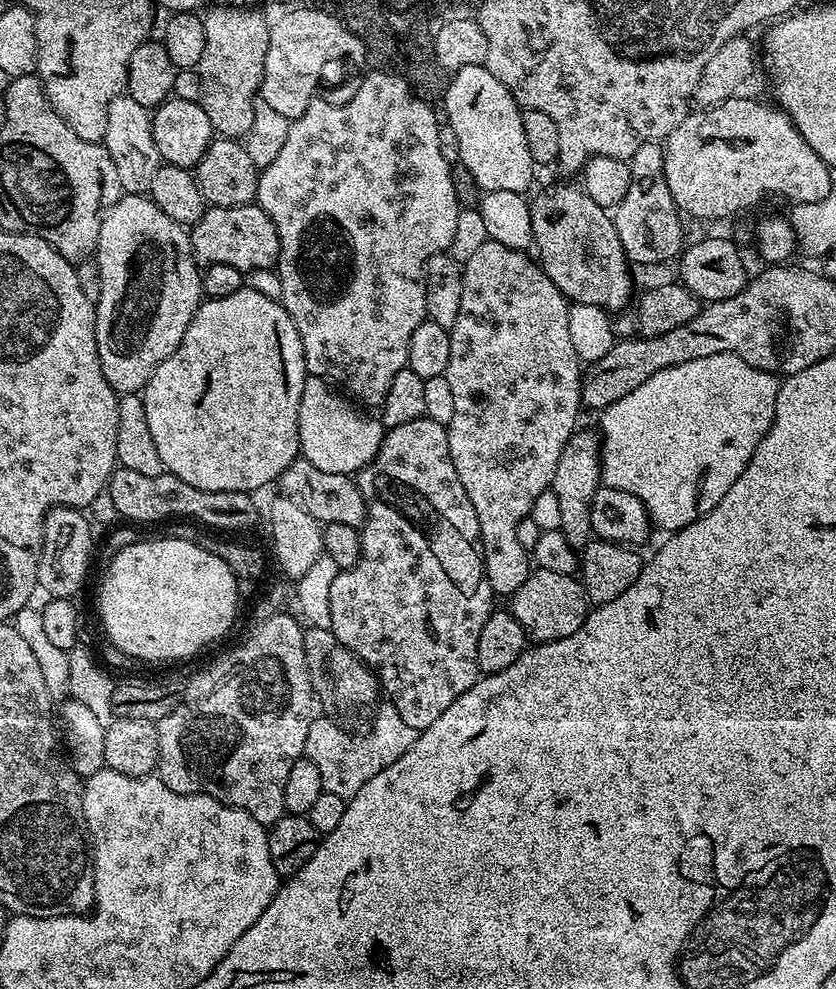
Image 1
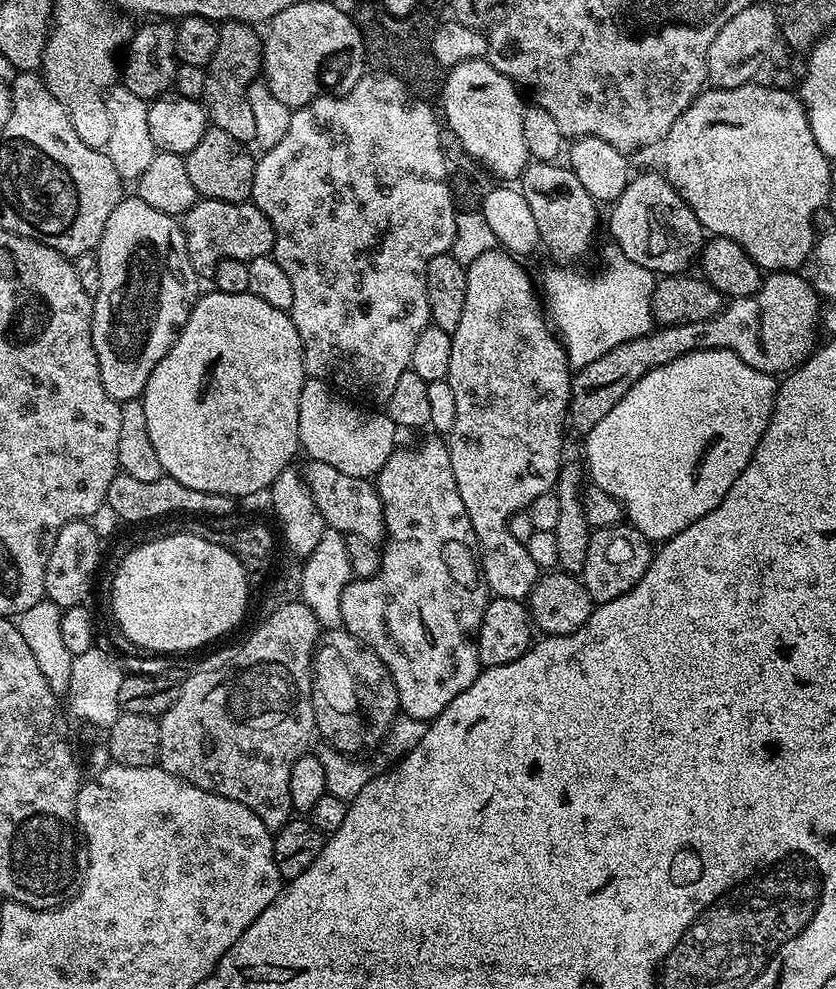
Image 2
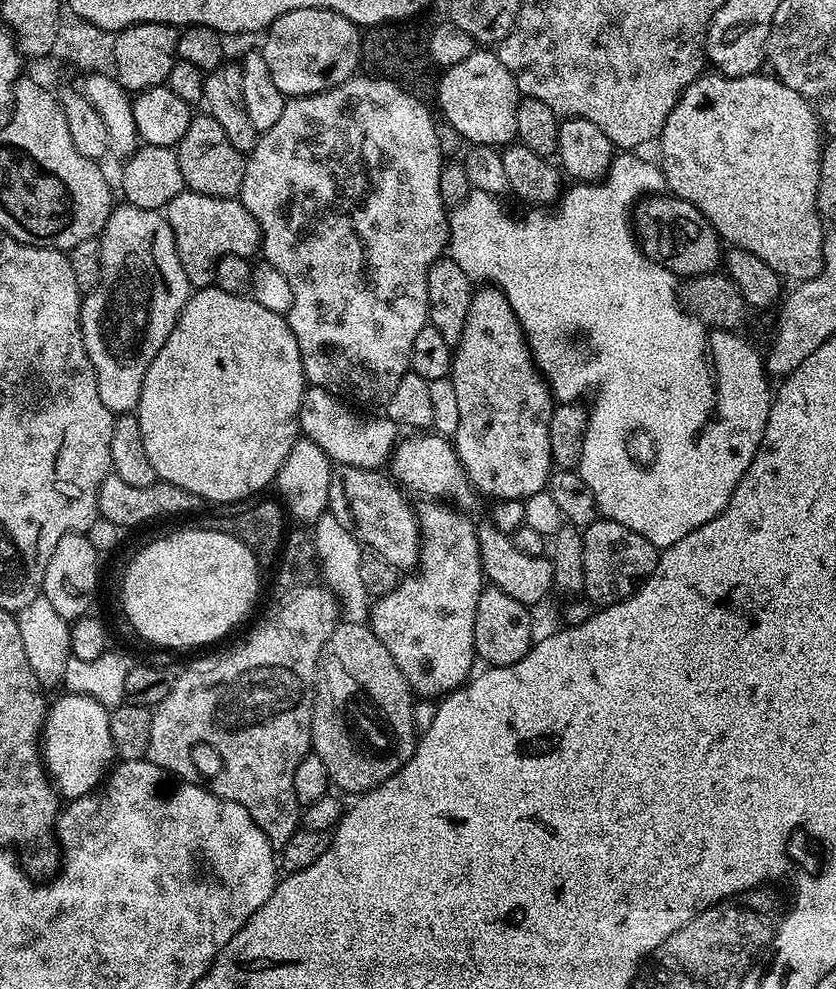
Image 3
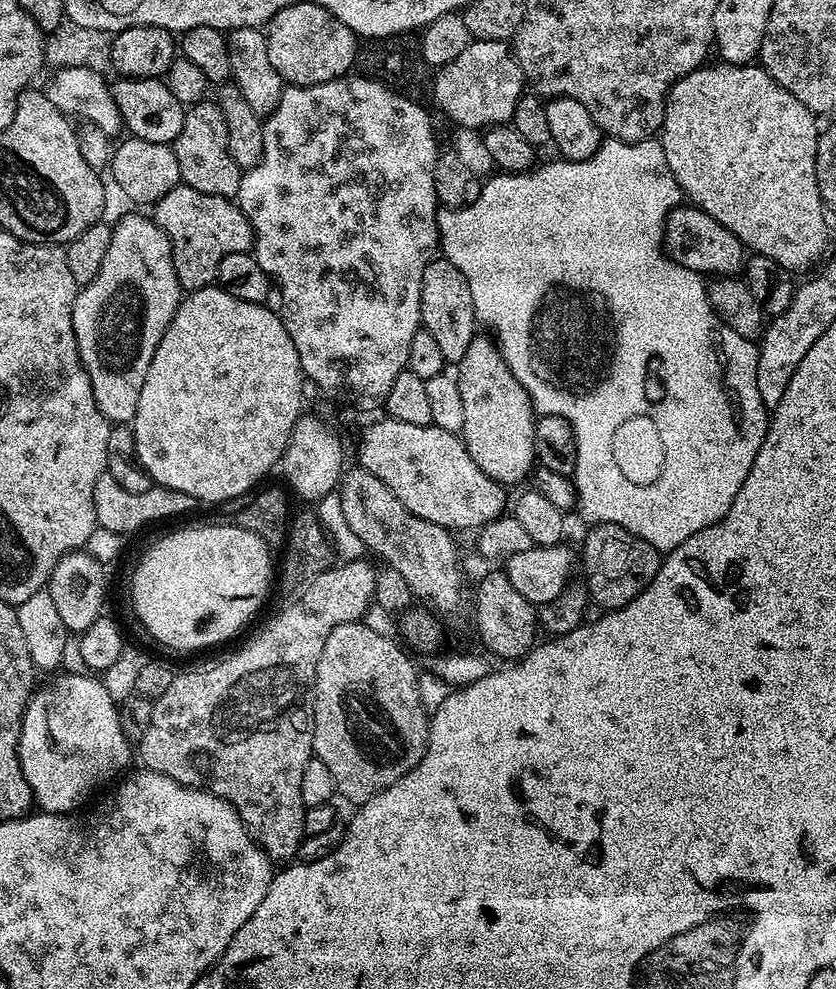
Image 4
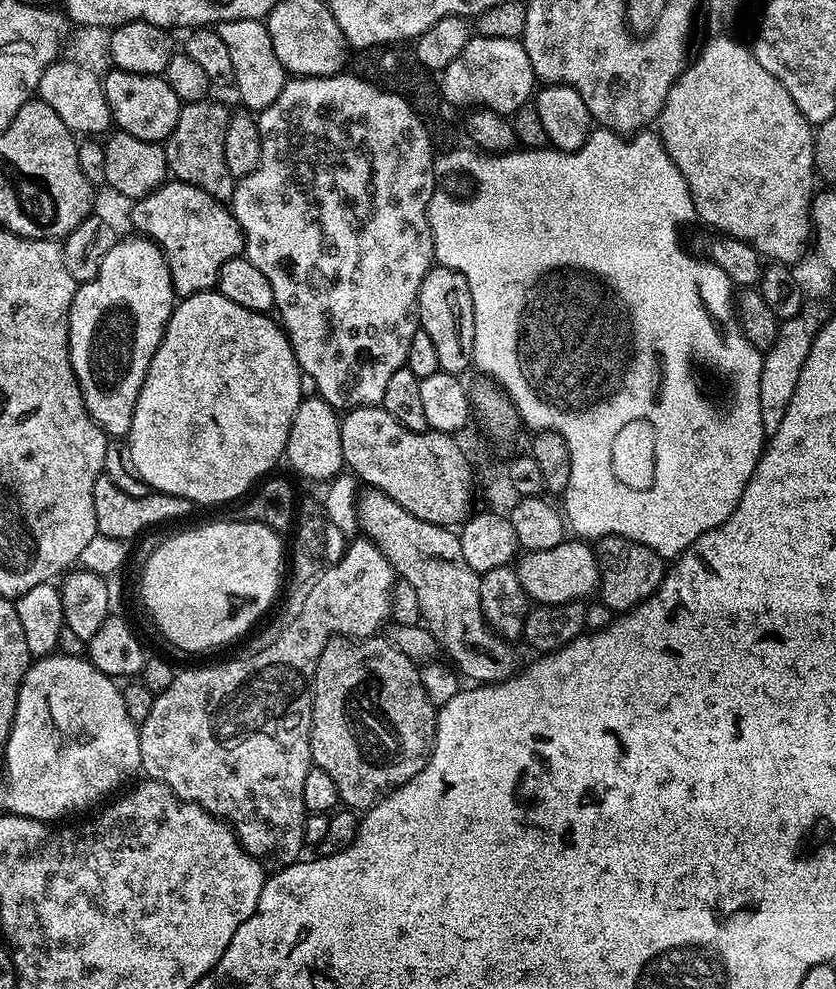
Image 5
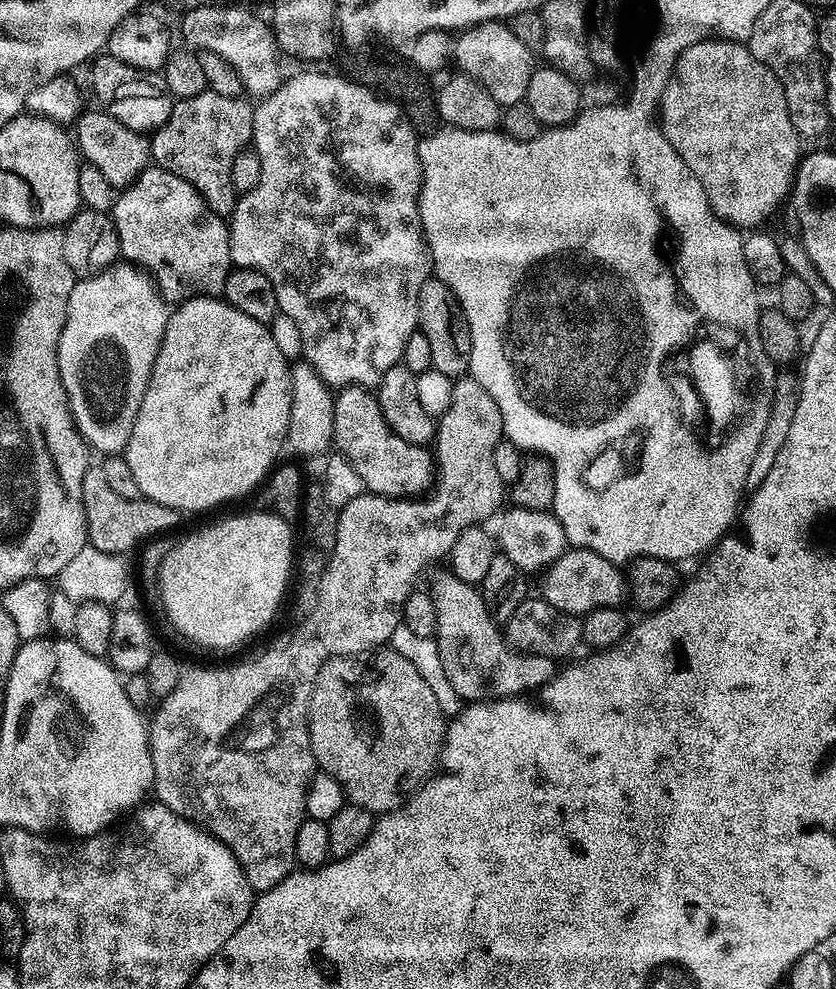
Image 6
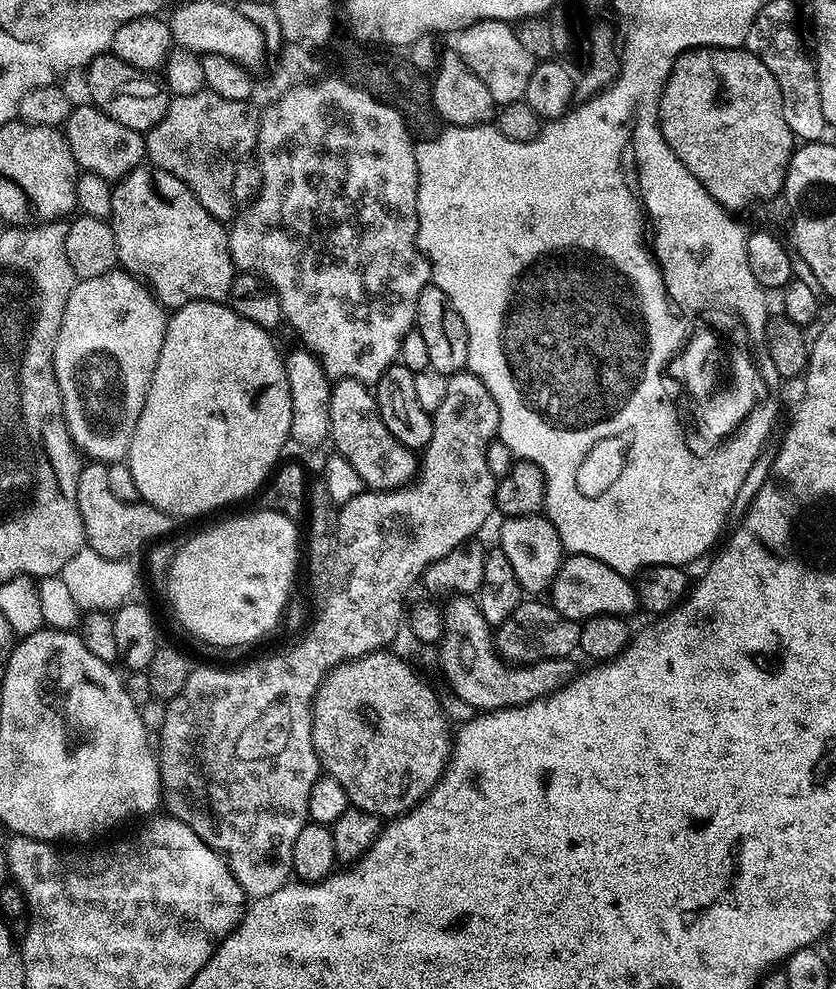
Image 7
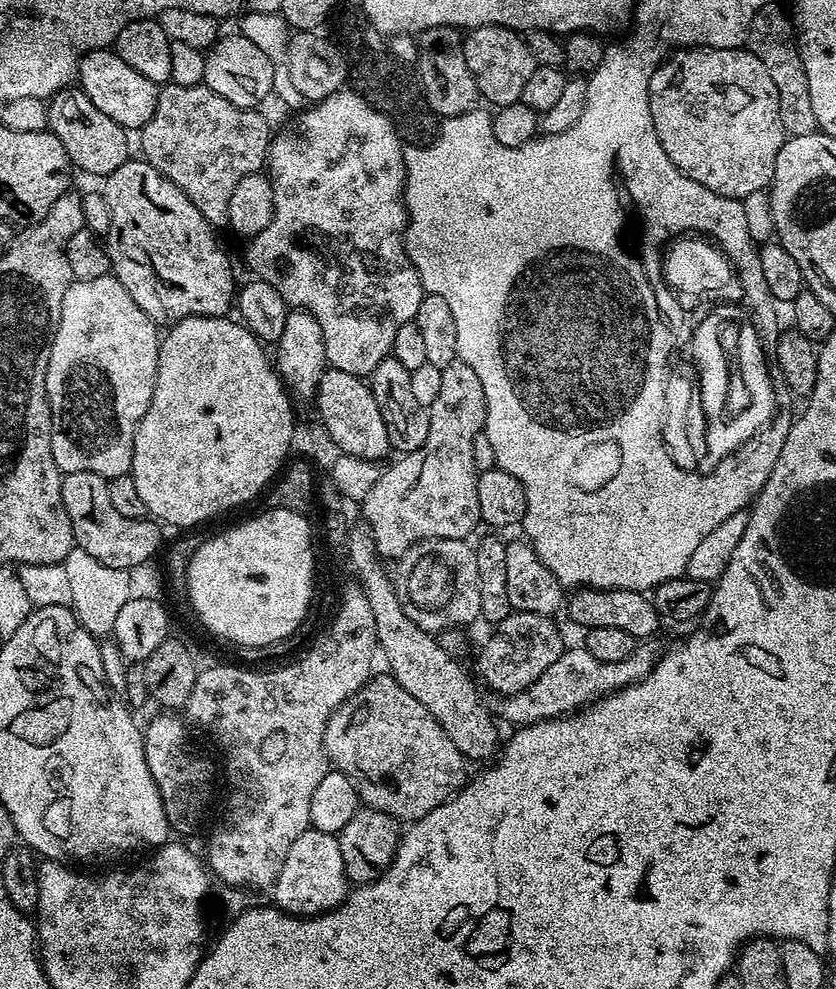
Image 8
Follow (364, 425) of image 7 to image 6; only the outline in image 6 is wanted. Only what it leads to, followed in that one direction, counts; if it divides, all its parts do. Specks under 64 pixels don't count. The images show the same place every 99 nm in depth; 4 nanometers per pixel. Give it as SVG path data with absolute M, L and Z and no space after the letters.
M342 388L335 393L334 399L332 439L335 451L344 456L354 470L358 470L367 491L375 492L377 496L420 498L433 487L433 453L423 444L402 442L402 438L386 426L380 404L369 389Z

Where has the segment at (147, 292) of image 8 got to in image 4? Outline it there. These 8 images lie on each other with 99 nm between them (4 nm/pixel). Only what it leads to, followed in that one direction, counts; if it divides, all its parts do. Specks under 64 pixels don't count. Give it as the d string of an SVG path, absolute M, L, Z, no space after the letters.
M181 182L154 205L154 212L156 225L168 236L176 277L185 293L209 287L215 281L218 262L222 262L226 254L253 251L250 222L239 203L227 196L202 194Z

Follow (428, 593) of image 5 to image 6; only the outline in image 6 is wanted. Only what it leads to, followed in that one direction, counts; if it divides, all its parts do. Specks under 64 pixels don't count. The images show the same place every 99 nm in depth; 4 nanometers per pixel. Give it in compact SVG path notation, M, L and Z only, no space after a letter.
M451 570L440 572L432 580L430 595L436 611L436 634L438 650L445 667L446 677L464 702L503 700L513 696L535 693L544 687L558 671L557 661L529 652L518 652L508 643L501 625L493 620L484 605L481 589L474 584L462 582Z

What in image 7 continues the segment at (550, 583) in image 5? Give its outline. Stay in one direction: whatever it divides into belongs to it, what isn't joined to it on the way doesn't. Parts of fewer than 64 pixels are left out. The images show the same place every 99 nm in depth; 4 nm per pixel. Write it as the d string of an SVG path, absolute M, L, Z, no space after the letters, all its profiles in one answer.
M575 554L569 555L561 563L550 589L550 603L566 618L577 622L585 622L600 615L628 618L638 608L636 585L629 577L615 572L602 562L591 560L589 556Z

